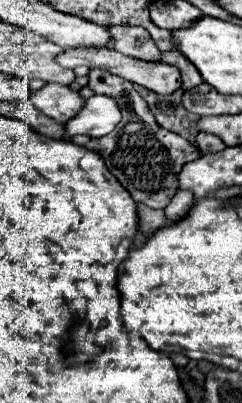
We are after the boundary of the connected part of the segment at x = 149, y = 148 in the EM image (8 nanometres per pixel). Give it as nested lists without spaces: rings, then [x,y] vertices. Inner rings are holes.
[[[91,70],[87,88],[91,88],[95,94],[115,98],[121,108],[123,118],[115,126],[115,130],[103,138],[73,136],[71,140],[87,150],[101,154],[105,158],[109,172],[123,184],[123,188],[127,188],[131,192],[131,196],[137,202],[141,202],[149,208],[165,208],[177,190],[177,174],[181,172],[181,166],[185,162],[197,160],[201,156],[201,152],[191,142],[187,142],[183,136],[161,128],[155,122],[149,106],[137,94],[137,90],[133,88],[131,82],[111,74],[107,70]]]

